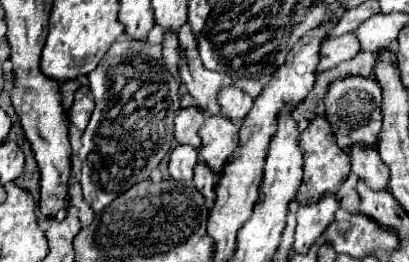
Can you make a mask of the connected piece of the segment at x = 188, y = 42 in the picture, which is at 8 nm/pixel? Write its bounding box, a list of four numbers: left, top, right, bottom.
[178,24,262,114]

